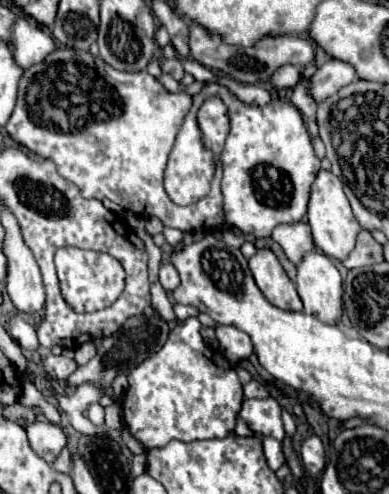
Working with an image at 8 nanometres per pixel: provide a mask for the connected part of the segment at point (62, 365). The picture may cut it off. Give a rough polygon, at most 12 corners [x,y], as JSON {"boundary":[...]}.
{"boundary":[[48,356],[44,372],[64,382],[78,364],[66,356]]}

